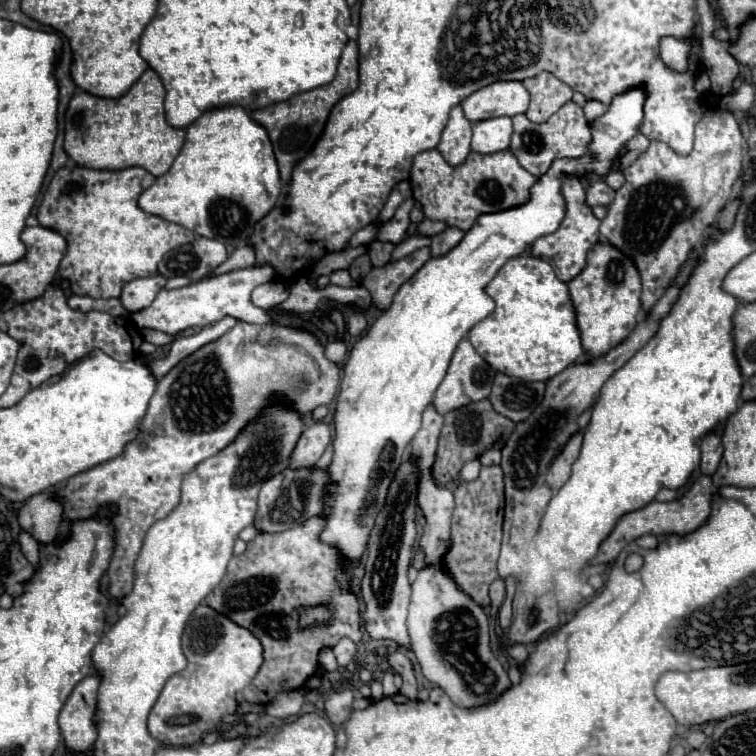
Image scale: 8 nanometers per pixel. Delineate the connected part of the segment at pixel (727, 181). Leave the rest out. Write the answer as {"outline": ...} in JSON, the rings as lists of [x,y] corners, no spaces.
{"outline":[[[708,110],[706,116],[696,124],[696,140],[690,156],[678,156],[668,144],[652,140],[648,150],[642,152],[634,164],[624,168],[626,184],[616,190],[614,202],[608,206],[608,214],[600,224],[600,234],[606,242],[614,244],[626,256],[630,256],[642,276],[642,308],[648,312],[666,288],[672,284],[678,268],[688,258],[690,250],[704,240],[706,230],[718,220],[718,212],[732,198],[734,182],[742,172],[742,150],[744,138],[738,120],[724,110]]]}

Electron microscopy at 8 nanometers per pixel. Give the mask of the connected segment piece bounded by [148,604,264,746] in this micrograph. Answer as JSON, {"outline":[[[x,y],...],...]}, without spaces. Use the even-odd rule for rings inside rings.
{"outline":[[[200,604],[192,612],[182,636],[182,648],[188,666],[168,678],[148,716],[150,736],[174,746],[198,742],[206,732],[220,726],[222,716],[234,714],[238,706],[236,694],[252,682],[264,662],[260,640],[208,604]]]}

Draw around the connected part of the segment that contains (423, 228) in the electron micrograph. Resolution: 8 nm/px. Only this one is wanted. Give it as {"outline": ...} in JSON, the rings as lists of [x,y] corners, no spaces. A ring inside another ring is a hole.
{"outline":[[[424,218],[420,224],[418,224],[418,228],[416,228],[416,232],[418,232],[418,236],[434,236],[434,234],[438,234],[438,232],[442,232],[446,228],[446,224],[442,224],[442,222],[434,222],[434,220],[428,220],[428,218]]]}

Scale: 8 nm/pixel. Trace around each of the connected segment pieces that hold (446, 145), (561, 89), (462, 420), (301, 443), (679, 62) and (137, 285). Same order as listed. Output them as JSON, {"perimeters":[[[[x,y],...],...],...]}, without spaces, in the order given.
{"perimeters":[[[[454,106],[450,112],[450,120],[442,132],[440,144],[436,146],[450,166],[462,164],[462,160],[470,152],[472,140],[472,122],[464,116],[462,106]]],[[[542,72],[534,78],[524,80],[526,90],[530,92],[530,108],[526,110],[526,116],[534,120],[536,124],[546,122],[562,104],[572,100],[572,88],[552,76],[550,72]]],[[[480,400],[480,402],[470,402],[458,410],[452,410],[444,416],[444,428],[438,438],[438,450],[436,450],[436,460],[432,464],[432,478],[436,484],[444,486],[458,478],[460,468],[468,460],[476,460],[482,452],[490,448],[502,448],[508,440],[508,436],[514,430],[514,422],[506,420],[502,414],[494,412],[490,400]]],[[[314,422],[312,426],[308,426],[302,432],[302,436],[294,448],[290,466],[292,468],[304,468],[306,464],[316,464],[318,458],[324,454],[328,444],[330,444],[328,424],[326,422]]],[[[672,36],[660,38],[660,58],[674,72],[686,72],[692,56],[692,38],[680,40]]],[[[160,274],[150,278],[136,278],[122,288],[120,302],[128,312],[140,312],[142,308],[148,308],[152,304],[154,296],[158,294],[158,290],[164,288],[164,284],[166,278]]]]}

